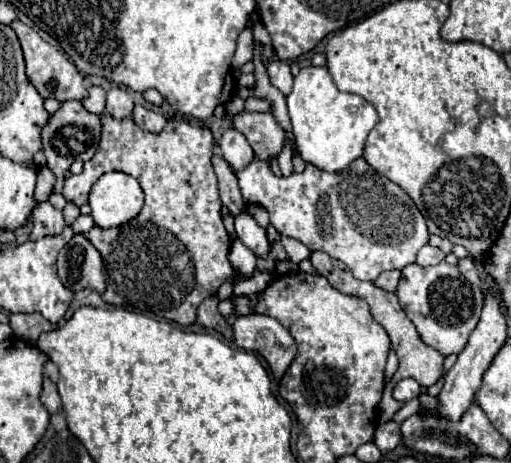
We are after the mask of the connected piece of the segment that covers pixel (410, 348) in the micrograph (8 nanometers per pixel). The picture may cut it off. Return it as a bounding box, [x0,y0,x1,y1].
[310,252,444,423]

